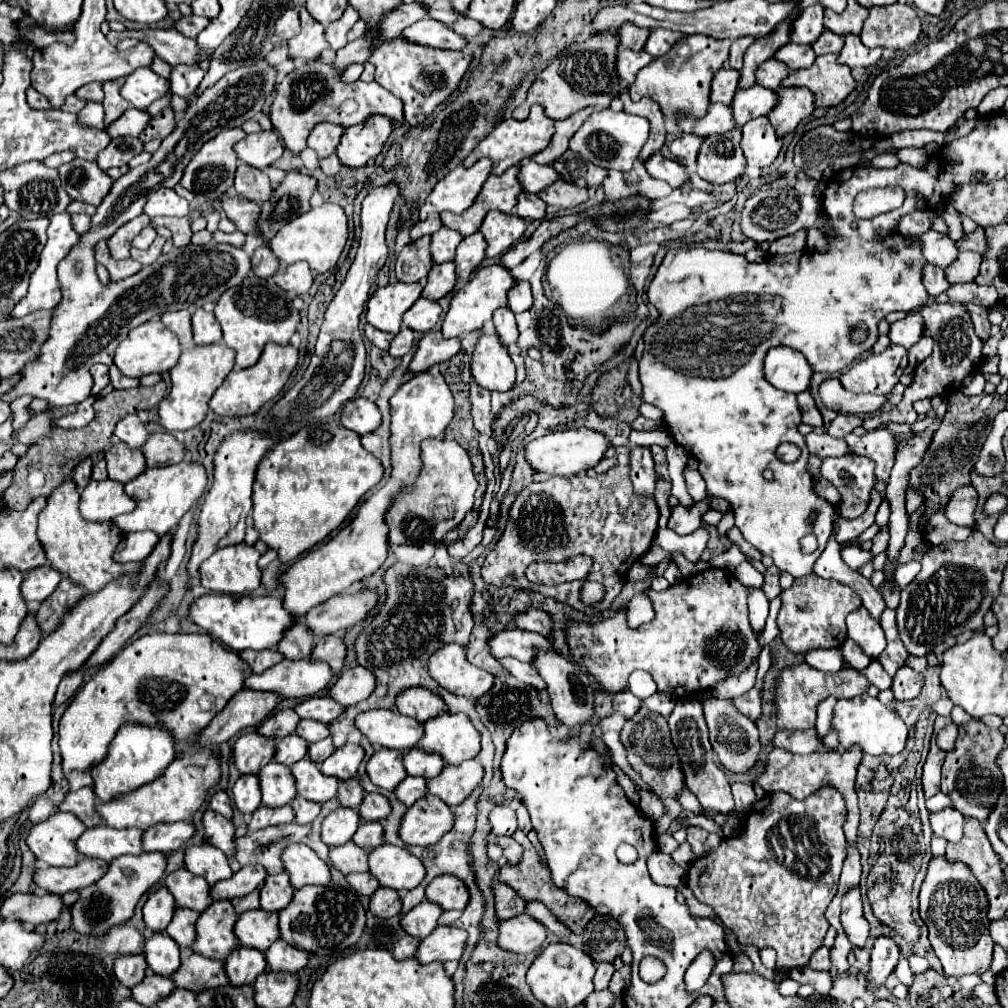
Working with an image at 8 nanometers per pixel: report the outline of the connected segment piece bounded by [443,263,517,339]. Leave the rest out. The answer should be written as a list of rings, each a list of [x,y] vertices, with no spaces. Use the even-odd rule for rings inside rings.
[[[499,263],[497,265],[489,265],[489,267],[483,267],[479,269],[473,279],[455,293],[455,297],[451,299],[451,309],[449,313],[445,315],[445,321],[443,321],[443,337],[461,337],[469,331],[475,331],[475,329],[481,329],[485,325],[485,321],[491,319],[493,311],[499,309],[499,307],[507,307],[507,291],[515,285],[515,277],[511,275],[511,271],[507,267],[501,267]]]

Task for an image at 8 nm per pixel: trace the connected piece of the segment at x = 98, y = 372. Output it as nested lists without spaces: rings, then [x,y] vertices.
[[[97,363],[91,367],[91,375],[95,379],[95,385],[91,389],[91,395],[99,395],[101,389],[105,389],[111,381],[109,381],[109,367],[103,365],[103,363]]]

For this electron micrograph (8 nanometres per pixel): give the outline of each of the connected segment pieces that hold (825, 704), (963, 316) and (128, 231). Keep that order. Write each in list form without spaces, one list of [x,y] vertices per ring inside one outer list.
[[[827,697],[817,707],[817,725],[815,727],[817,727],[817,733],[821,737],[825,737],[827,731],[831,729],[831,717],[833,717],[835,703],[837,703],[837,697]]]
[[[931,303],[919,309],[923,321],[925,321],[925,335],[933,337],[935,345],[933,345],[933,355],[927,357],[917,369],[915,369],[915,377],[913,383],[905,389],[901,403],[889,411],[889,413],[881,413],[879,419],[881,421],[893,421],[893,423],[915,423],[915,411],[913,411],[913,403],[925,397],[945,397],[949,393],[955,393],[961,387],[961,381],[977,371],[983,365],[983,341],[975,335],[973,331],[973,323],[969,319],[969,313],[955,303]]]
[[[143,213],[143,215],[135,217],[133,221],[129,221],[123,227],[117,229],[117,233],[107,241],[109,243],[109,253],[113,255],[113,259],[125,259],[125,257],[129,257],[129,249],[131,249],[133,237],[143,227],[147,227],[147,223],[149,223],[149,217]]]

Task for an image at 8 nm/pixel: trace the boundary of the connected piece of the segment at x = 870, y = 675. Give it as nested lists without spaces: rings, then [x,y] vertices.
[[[871,661],[871,665],[869,665],[867,669],[863,669],[861,673],[863,673],[863,675],[869,679],[869,683],[873,683],[879,691],[891,689],[891,677],[885,673],[885,669],[883,669],[877,661]]]

